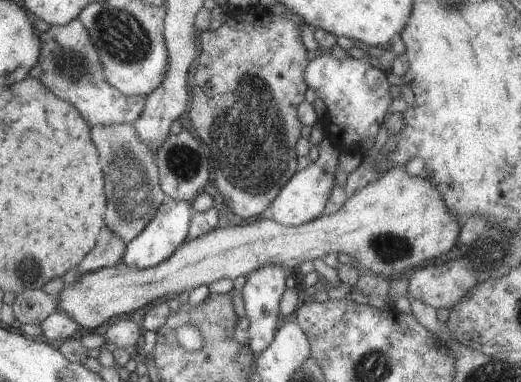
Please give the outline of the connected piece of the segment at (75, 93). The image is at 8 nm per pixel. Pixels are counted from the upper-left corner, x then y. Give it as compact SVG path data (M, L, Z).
M73 19L66 25L52 26L46 32L39 33L38 39L42 43L42 53L29 75L43 83L56 97L70 101L90 127L118 123L133 125L142 115L147 96L126 95L106 81L98 49L82 21Z

